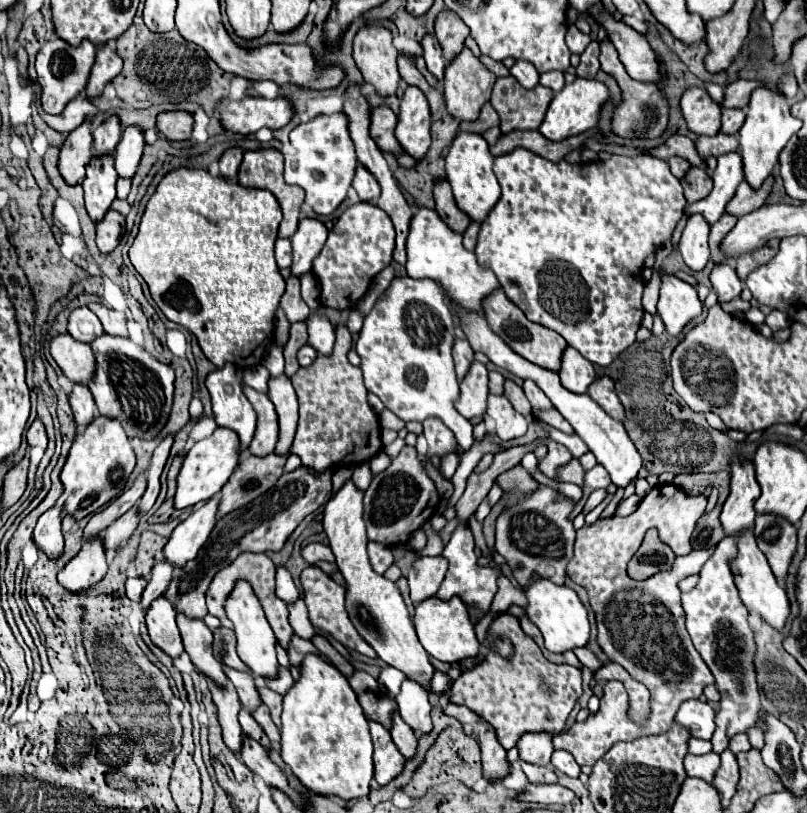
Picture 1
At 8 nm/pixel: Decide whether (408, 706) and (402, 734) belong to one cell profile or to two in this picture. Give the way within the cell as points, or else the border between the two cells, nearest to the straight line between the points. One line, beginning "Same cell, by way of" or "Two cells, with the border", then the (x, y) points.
Two cells, with the border (396, 707), (398, 707), (401, 713), (401, 718), (419, 734)

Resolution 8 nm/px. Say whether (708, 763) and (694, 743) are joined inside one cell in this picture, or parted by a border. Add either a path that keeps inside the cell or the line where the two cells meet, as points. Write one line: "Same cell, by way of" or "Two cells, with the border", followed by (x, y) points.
Two cells, with the border (688, 753), (694, 755), (703, 755), (712, 751)

